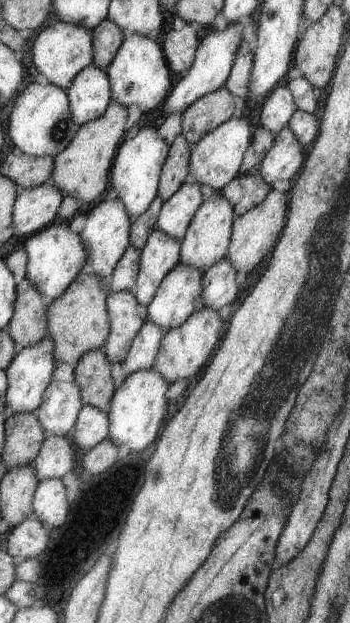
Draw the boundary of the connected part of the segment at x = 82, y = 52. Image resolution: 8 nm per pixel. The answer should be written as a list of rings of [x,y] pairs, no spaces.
[[[59,21],[54,27],[43,30],[36,37],[31,48],[33,64],[37,70],[55,86],[68,90],[77,74],[95,61],[95,45],[92,42],[92,30],[75,23]]]

